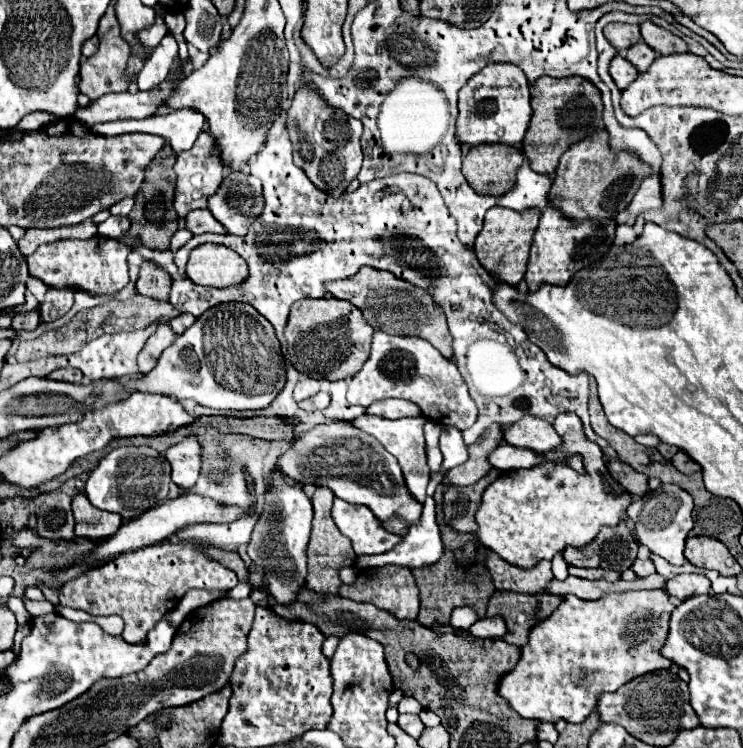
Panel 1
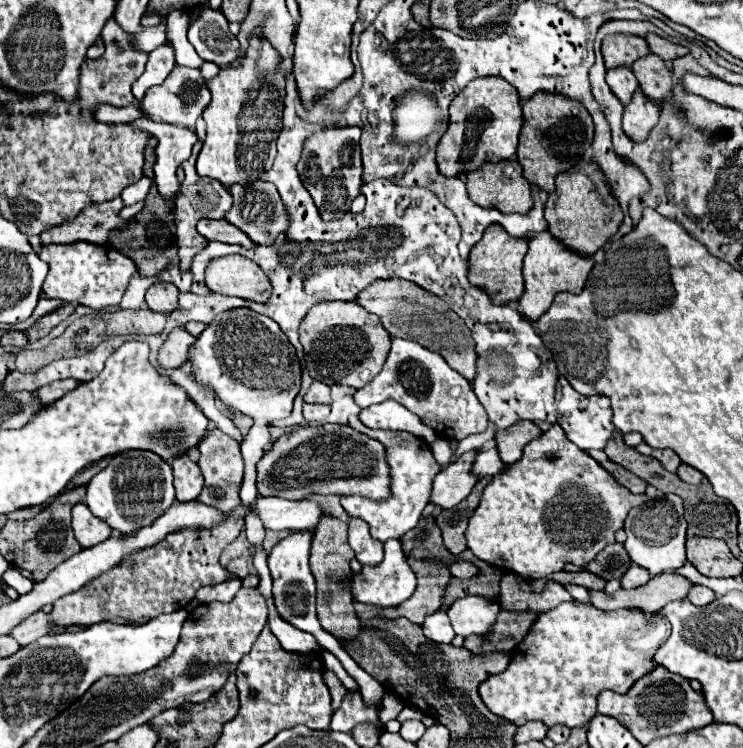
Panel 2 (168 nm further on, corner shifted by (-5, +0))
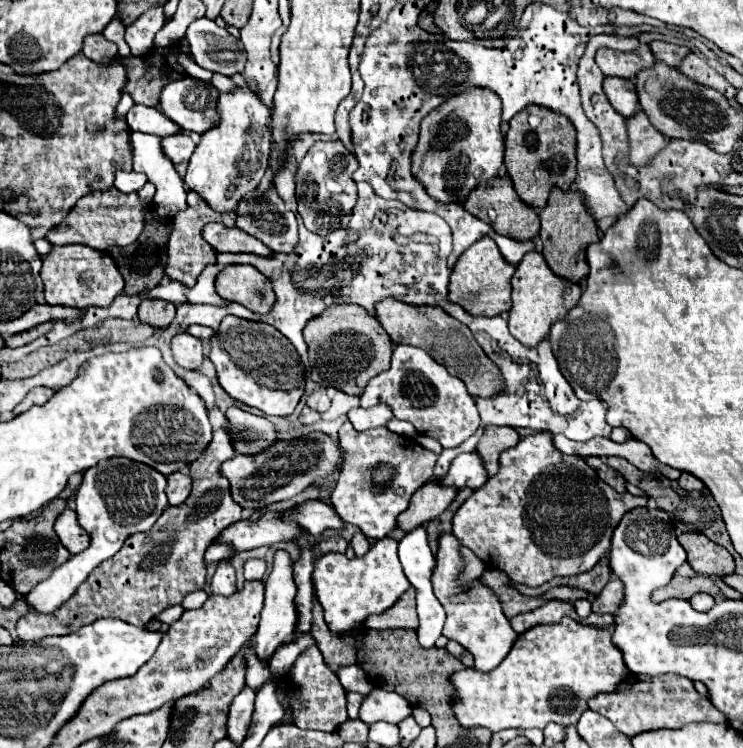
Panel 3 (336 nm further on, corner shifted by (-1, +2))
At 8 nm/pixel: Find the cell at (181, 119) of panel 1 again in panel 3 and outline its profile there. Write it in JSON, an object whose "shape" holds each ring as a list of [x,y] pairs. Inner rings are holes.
{"shape":[[[132,132],[130,136],[132,140],[132,168],[136,172],[142,172],[148,176],[148,180],[156,186],[156,196],[154,196],[154,210],[160,218],[174,218],[180,210],[188,208],[186,202],[186,188],[184,188],[184,180],[178,176],[178,172],[174,170],[174,164],[164,156],[162,146],[158,136],[152,134],[144,134],[144,132]]]}

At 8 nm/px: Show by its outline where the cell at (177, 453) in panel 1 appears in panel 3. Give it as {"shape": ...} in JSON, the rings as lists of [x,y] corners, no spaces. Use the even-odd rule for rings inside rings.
{"shape":[[[174,472],[168,476],[168,486],[166,486],[166,494],[168,494],[168,502],[172,506],[182,504],[188,494],[190,494],[190,486],[192,486],[192,478],[188,474],[182,472]]]}

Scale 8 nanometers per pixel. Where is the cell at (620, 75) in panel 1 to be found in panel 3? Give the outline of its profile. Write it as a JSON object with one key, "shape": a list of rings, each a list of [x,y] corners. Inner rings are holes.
{"shape":[[[604,78],[604,92],[618,114],[632,118],[638,112],[638,94],[632,80]]]}

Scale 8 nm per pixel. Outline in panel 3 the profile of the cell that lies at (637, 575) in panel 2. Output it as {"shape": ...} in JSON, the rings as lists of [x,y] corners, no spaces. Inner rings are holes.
{"shape":[[[612,576],[610,582],[604,586],[604,590],[592,602],[592,612],[594,614],[616,614],[622,598],[624,598],[624,586],[622,582],[618,582],[616,576]]]}

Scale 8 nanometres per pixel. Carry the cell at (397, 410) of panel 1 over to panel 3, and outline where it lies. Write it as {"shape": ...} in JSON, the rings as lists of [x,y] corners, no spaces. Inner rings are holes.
{"shape":[[[374,406],[374,408],[352,408],[348,412],[348,420],[350,424],[358,430],[370,430],[370,428],[378,428],[378,426],[386,426],[386,422],[394,418],[392,410],[388,406]]]}

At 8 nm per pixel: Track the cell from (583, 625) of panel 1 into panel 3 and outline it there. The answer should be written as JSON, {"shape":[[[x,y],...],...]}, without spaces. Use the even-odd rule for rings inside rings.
{"shape":[[[562,618],[562,622],[558,624],[534,626],[526,634],[518,636],[510,654],[504,658],[504,662],[496,670],[482,672],[476,668],[464,668],[452,674],[450,678],[454,686],[452,710],[456,720],[460,722],[462,728],[482,726],[492,732],[500,732],[504,728],[544,730],[548,722],[556,722],[560,726],[576,724],[580,714],[588,710],[586,702],[590,698],[594,698],[600,692],[612,692],[628,674],[622,660],[622,652],[612,644],[612,632],[614,632],[614,626],[608,626],[608,628],[582,626],[572,618]]]}

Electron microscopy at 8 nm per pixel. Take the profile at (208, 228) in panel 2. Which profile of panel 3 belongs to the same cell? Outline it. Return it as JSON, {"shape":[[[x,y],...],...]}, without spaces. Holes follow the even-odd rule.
{"shape":[[[208,224],[204,226],[204,240],[218,252],[246,252],[256,256],[272,256],[274,252],[268,250],[258,238],[244,234],[244,230],[226,228],[224,224]]]}

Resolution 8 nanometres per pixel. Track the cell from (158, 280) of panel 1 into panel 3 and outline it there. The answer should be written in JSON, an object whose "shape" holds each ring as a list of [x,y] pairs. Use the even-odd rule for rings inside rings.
{"shape":[[[144,298],[138,308],[140,322],[148,322],[152,328],[168,328],[176,316],[176,306],[164,300],[148,300]]]}

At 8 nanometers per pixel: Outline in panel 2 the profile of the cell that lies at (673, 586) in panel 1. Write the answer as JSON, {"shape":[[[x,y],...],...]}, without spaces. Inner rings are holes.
{"shape":[[[694,584],[694,586],[692,586],[692,592],[688,592],[688,600],[690,600],[692,604],[696,604],[696,606],[706,606],[706,604],[710,604],[714,598],[716,598],[716,594],[714,594],[710,588],[698,586],[698,584]]]}

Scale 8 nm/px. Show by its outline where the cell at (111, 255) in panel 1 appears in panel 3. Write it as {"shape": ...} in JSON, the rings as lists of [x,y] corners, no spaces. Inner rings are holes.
{"shape":[[[82,244],[54,246],[48,256],[42,256],[40,274],[44,280],[44,296],[50,306],[70,306],[82,310],[90,306],[110,306],[124,288],[124,280],[110,254]]]}

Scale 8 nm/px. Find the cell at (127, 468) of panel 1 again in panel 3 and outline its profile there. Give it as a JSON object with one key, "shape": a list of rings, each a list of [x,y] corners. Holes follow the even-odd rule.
{"shape":[[[110,458],[98,462],[92,470],[82,474],[82,484],[76,490],[76,516],[80,528],[84,528],[90,536],[90,546],[70,556],[62,566],[58,566],[50,578],[36,584],[26,596],[20,596],[32,610],[50,614],[60,608],[68,596],[76,592],[76,588],[88,578],[88,574],[104,560],[112,558],[124,544],[124,540],[136,532],[148,532],[154,522],[160,518],[164,508],[168,506],[168,498],[164,494],[166,478],[154,468],[132,462],[128,458]]]}

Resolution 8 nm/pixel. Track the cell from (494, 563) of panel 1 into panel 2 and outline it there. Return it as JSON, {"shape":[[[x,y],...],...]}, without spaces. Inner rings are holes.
{"shape":[[[504,574],[500,580],[498,602],[506,610],[514,610],[514,612],[534,610],[542,614],[568,600],[574,600],[574,598],[566,592],[562,584],[556,584],[556,582],[548,582],[544,586],[544,592],[528,592],[528,582],[522,576]]]}

